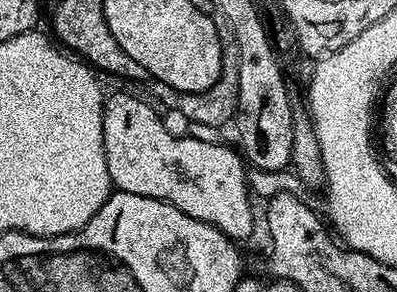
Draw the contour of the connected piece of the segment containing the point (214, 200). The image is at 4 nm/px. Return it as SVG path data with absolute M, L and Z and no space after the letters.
M120 92L113 94L109 98L104 99L103 109L103 144L105 145L105 159L107 160L107 168L109 169L109 181L120 193L138 194L139 196L147 196L148 198L158 198L160 202L166 202L172 206L180 206L181 211L187 216L191 216L195 220L203 220L210 222L215 228L219 228L227 237L234 240L242 240L253 230L253 206L249 203L249 182L245 179L246 163L243 161L242 155L236 149L233 150L229 146L220 146L217 142L204 142L201 138L180 138L177 134L172 134L167 127L161 123L161 118L144 102L141 98L136 98L133 94Z

